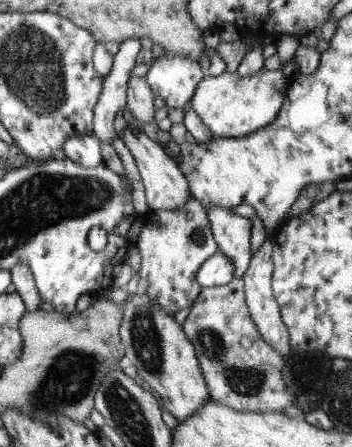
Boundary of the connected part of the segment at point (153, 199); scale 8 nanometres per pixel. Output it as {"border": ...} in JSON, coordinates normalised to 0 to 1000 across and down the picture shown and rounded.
{"border":[[[364,277],[347,295],[347,315],[364,329],[364,336],[381,349],[398,398],[415,421],[415,450],[420,450],[423,470],[449,468],[506,468],[520,461],[540,438],[534,403],[523,385],[511,380],[503,360],[494,360],[466,336],[466,329],[426,313],[403,293],[369,284]]]}

